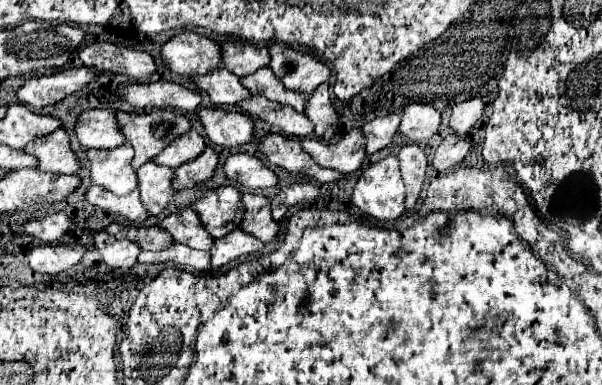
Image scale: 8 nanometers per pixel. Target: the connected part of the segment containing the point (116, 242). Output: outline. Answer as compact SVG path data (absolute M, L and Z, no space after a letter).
M99 231L95 235L95 247L103 257L103 263L107 263L113 269L131 269L137 265L137 257L143 251L139 243L133 243L129 239L115 239L107 231Z

